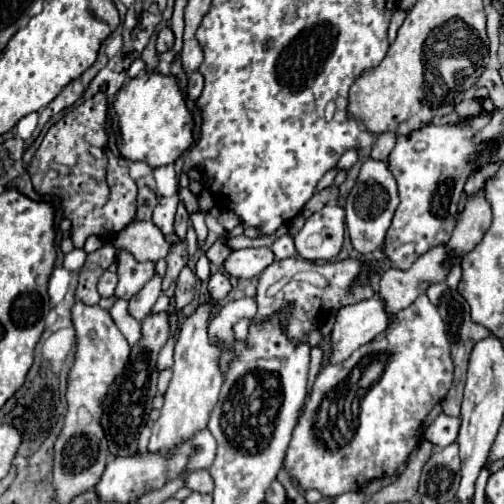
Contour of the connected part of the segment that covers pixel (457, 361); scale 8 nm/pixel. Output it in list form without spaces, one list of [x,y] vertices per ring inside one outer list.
[[[454,290],[444,292],[438,308],[440,308],[440,316],[446,324],[446,332],[448,332],[450,348],[452,348],[452,360],[454,360],[454,368],[456,368],[452,388],[464,388],[470,352],[476,346],[476,342],[492,336],[492,332],[488,328],[472,322],[468,302],[464,302],[464,298]]]

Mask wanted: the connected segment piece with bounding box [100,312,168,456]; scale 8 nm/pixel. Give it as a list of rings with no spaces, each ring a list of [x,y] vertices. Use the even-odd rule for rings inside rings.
[[[150,314],[142,320],[142,338],[130,348],[130,360],[124,372],[114,380],[108,394],[102,398],[102,418],[100,424],[108,438],[108,452],[112,456],[134,456],[138,452],[138,436],[144,424],[148,422],[148,414],[152,410],[152,400],[156,396],[156,380],[158,366],[156,358],[160,348],[168,340],[168,314]]]

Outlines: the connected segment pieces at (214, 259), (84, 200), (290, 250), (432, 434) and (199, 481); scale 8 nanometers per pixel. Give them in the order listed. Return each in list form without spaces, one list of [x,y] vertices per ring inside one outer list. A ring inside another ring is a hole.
[[[222,236],[222,238],[218,238],[218,240],[204,252],[206,258],[210,260],[210,264],[214,264],[214,266],[222,266],[224,258],[228,258],[228,254],[232,252],[224,242],[226,242],[226,238]]]
[[[100,92],[94,98],[82,102],[74,110],[70,110],[68,114],[64,114],[56,124],[50,126],[40,148],[34,154],[32,164],[28,166],[28,174],[32,178],[36,194],[38,196],[56,196],[60,200],[62,214],[72,222],[70,238],[78,248],[80,248],[80,244],[86,242],[88,236],[98,236],[98,238],[116,236],[122,228],[126,228],[130,222],[134,222],[134,216],[136,216],[138,188],[136,188],[136,182],[128,174],[128,166],[116,166],[116,164],[110,166],[110,158],[108,158],[108,150],[106,150],[108,136],[106,136],[106,128],[104,128],[106,112],[108,112],[106,96]],[[58,166],[68,166],[72,170],[72,174],[70,176],[60,174],[56,170]]]
[[[280,236],[274,240],[272,244],[272,252],[278,260],[282,258],[290,258],[290,256],[296,256],[296,248],[294,248],[294,242],[292,242],[292,236]]]
[[[438,414],[432,424],[426,426],[424,438],[432,442],[436,448],[444,448],[456,440],[456,426],[460,426],[458,418],[450,418],[446,414]]]
[[[200,470],[200,472],[192,472],[186,480],[186,486],[192,488],[194,492],[200,492],[200,494],[212,494],[214,490],[214,480],[212,476],[206,472],[206,470]]]

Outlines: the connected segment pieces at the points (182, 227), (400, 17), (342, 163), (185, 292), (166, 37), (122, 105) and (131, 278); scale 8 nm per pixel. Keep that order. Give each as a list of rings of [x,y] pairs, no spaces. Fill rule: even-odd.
[[[178,204],[178,212],[176,212],[176,222],[174,222],[174,232],[180,240],[186,238],[186,230],[188,230],[188,212],[184,208],[184,204]]]
[[[396,10],[396,12],[392,14],[390,28],[388,28],[388,40],[390,40],[390,42],[394,42],[396,32],[398,32],[398,28],[400,28],[400,26],[402,26],[402,22],[404,22],[404,16],[406,16],[406,12],[404,12],[404,10]]]
[[[349,150],[346,153],[344,153],[343,156],[340,158],[336,165],[336,169],[338,171],[348,170],[358,161],[358,158],[359,158],[358,151]]]
[[[184,266],[176,280],[176,308],[178,310],[182,310],[194,298],[194,286],[196,286],[196,274],[190,270],[190,266]]]
[[[162,28],[160,34],[158,34],[158,40],[156,40],[156,50],[162,54],[162,52],[168,52],[172,46],[174,46],[172,28]]]
[[[142,72],[128,80],[114,100],[114,126],[120,132],[120,154],[130,162],[144,162],[150,168],[174,164],[194,142],[194,120],[186,108],[184,96],[174,76],[162,76],[158,72]]]
[[[118,250],[118,296],[130,300],[154,276],[154,262],[138,262],[130,252]]]

